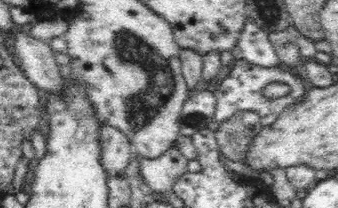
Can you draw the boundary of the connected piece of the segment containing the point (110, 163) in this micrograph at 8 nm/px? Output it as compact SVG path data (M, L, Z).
M103 124L98 135L100 161L109 178L124 175L133 155L129 138L116 127Z

